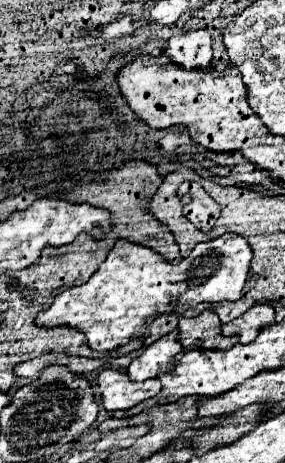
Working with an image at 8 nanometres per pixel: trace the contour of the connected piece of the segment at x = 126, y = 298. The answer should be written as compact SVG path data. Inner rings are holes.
M230 232L196 244L192 254L180 264L170 264L162 256L156 256L152 248L118 240L94 276L82 286L66 288L56 294L52 306L36 316L36 324L48 328L68 324L86 334L92 350L112 350L128 344L132 338L144 336L146 328L154 322L154 316L170 312L170 306L184 302L240 300L250 262L250 244L242 236Z

